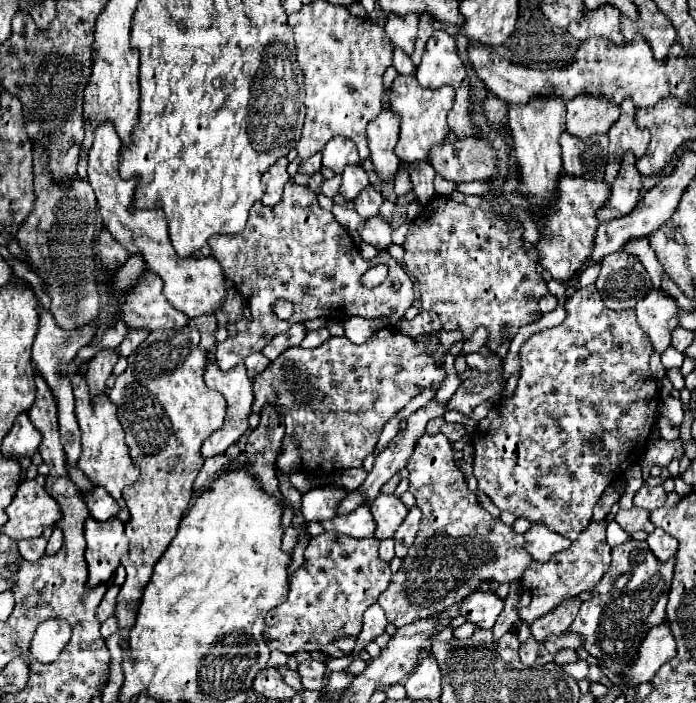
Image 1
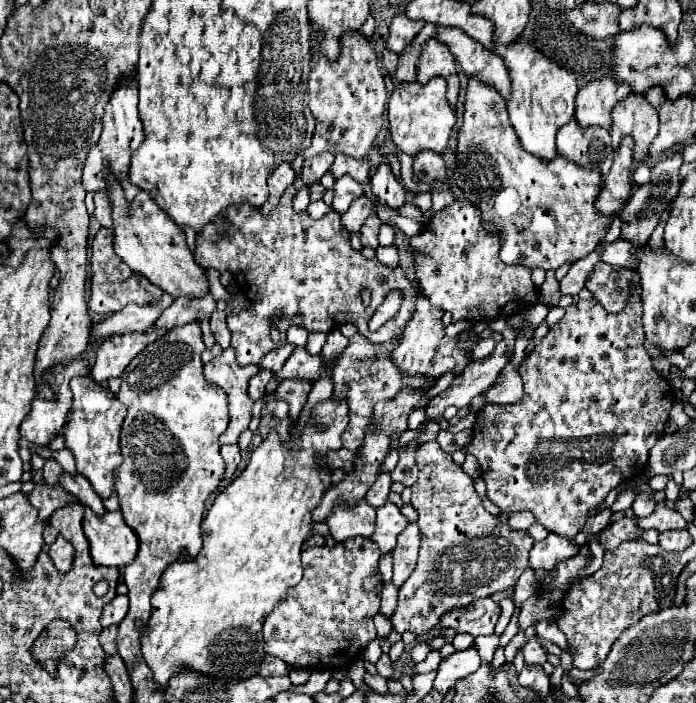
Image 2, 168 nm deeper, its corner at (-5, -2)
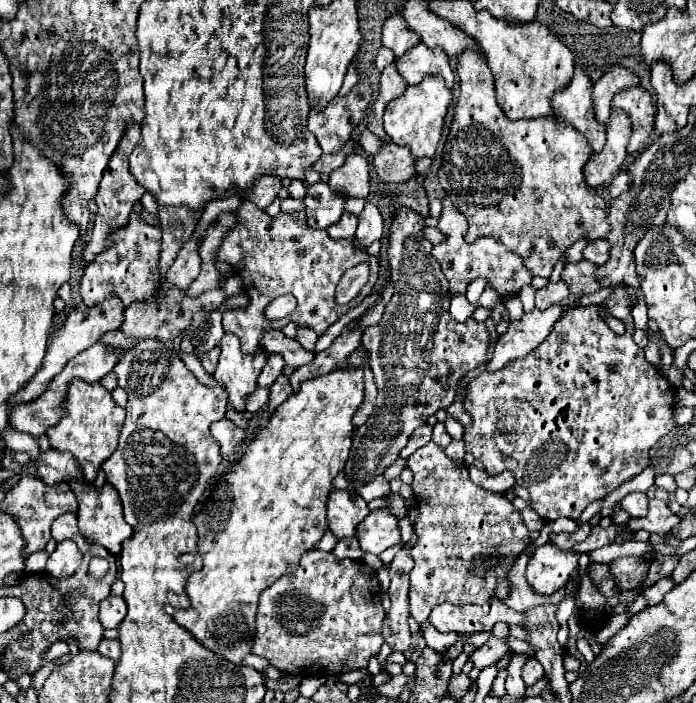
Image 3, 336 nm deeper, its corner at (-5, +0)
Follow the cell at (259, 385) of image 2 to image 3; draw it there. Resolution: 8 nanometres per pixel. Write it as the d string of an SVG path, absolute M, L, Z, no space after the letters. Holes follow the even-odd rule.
M256 387L248 397L246 397L246 411L256 413L258 409L262 409L262 405L268 401L268 389L264 387Z

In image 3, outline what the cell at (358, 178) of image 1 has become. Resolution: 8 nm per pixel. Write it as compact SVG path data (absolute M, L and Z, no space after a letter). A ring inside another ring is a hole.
M316 183L308 187L306 193L306 217L312 227L326 229L334 225L334 221L340 221L346 205L346 193L334 191L328 183Z

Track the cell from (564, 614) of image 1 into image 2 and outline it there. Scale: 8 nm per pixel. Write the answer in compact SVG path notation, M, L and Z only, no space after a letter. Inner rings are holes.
M536 635L522 647L522 653L524 653L524 663L530 665L530 667L546 663L546 649L542 649Z

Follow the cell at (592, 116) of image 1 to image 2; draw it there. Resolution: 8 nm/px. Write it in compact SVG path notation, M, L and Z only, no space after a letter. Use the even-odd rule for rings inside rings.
M604 77L586 83L576 95L576 119L580 127L612 127L612 109L618 101L630 95L630 87L624 83L614 83L614 79Z

